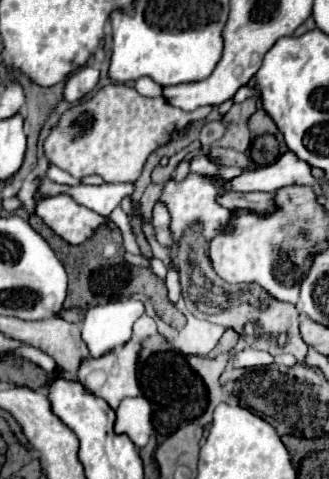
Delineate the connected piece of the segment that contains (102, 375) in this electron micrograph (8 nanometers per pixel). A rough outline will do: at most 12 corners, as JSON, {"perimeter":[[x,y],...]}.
{"perimeter":[[139,342],[81,364],[87,392],[115,410],[137,386]]}

